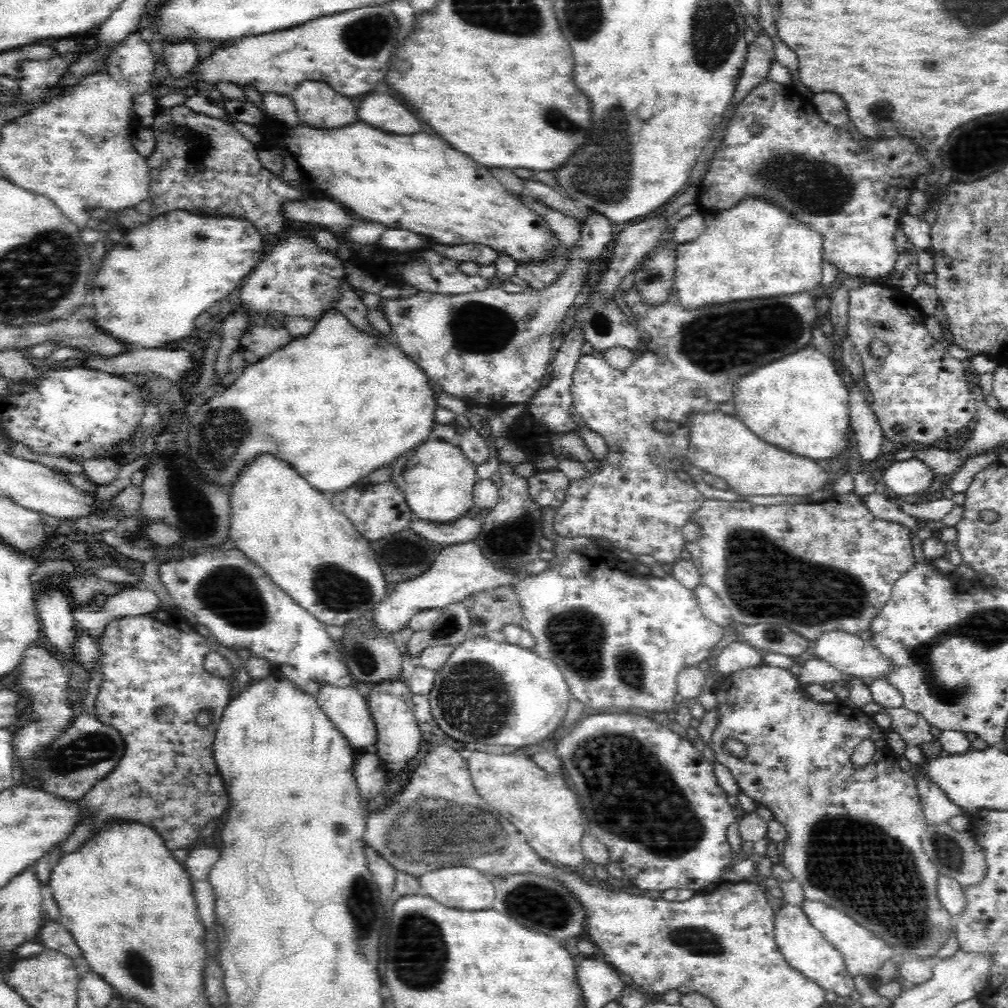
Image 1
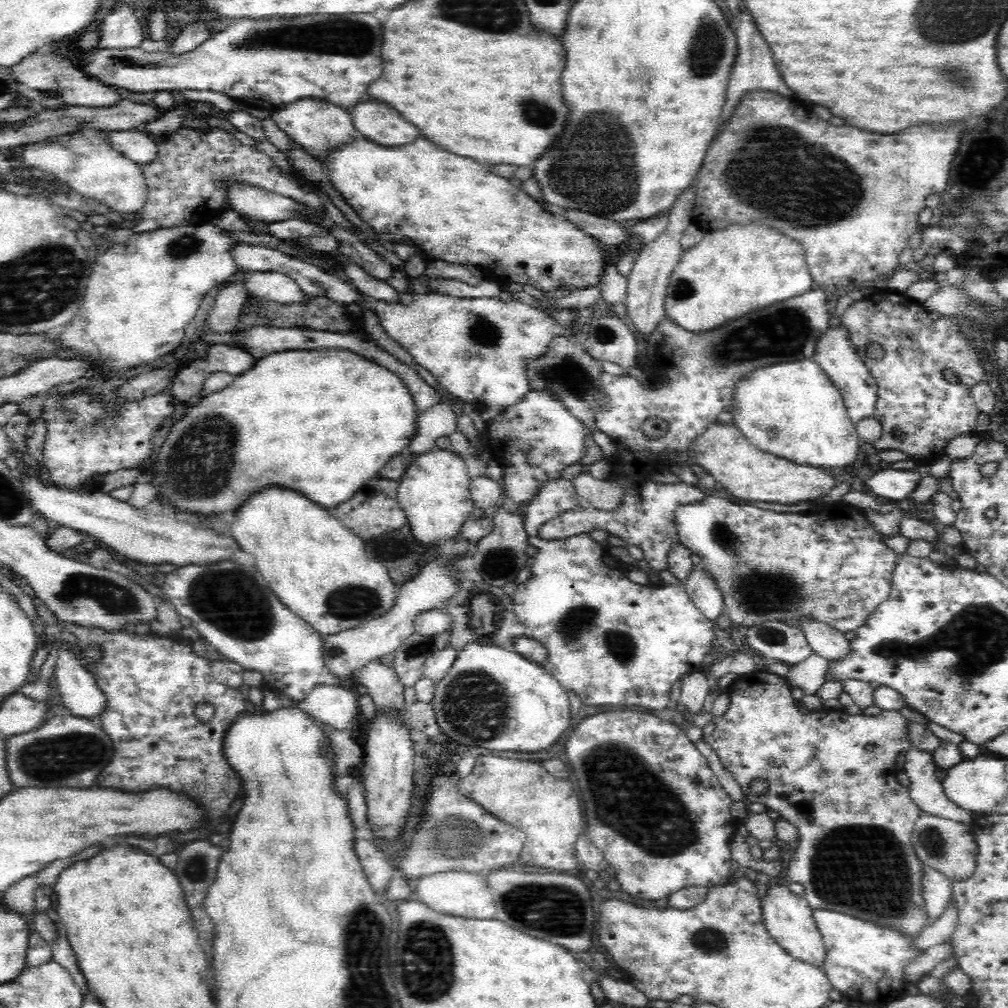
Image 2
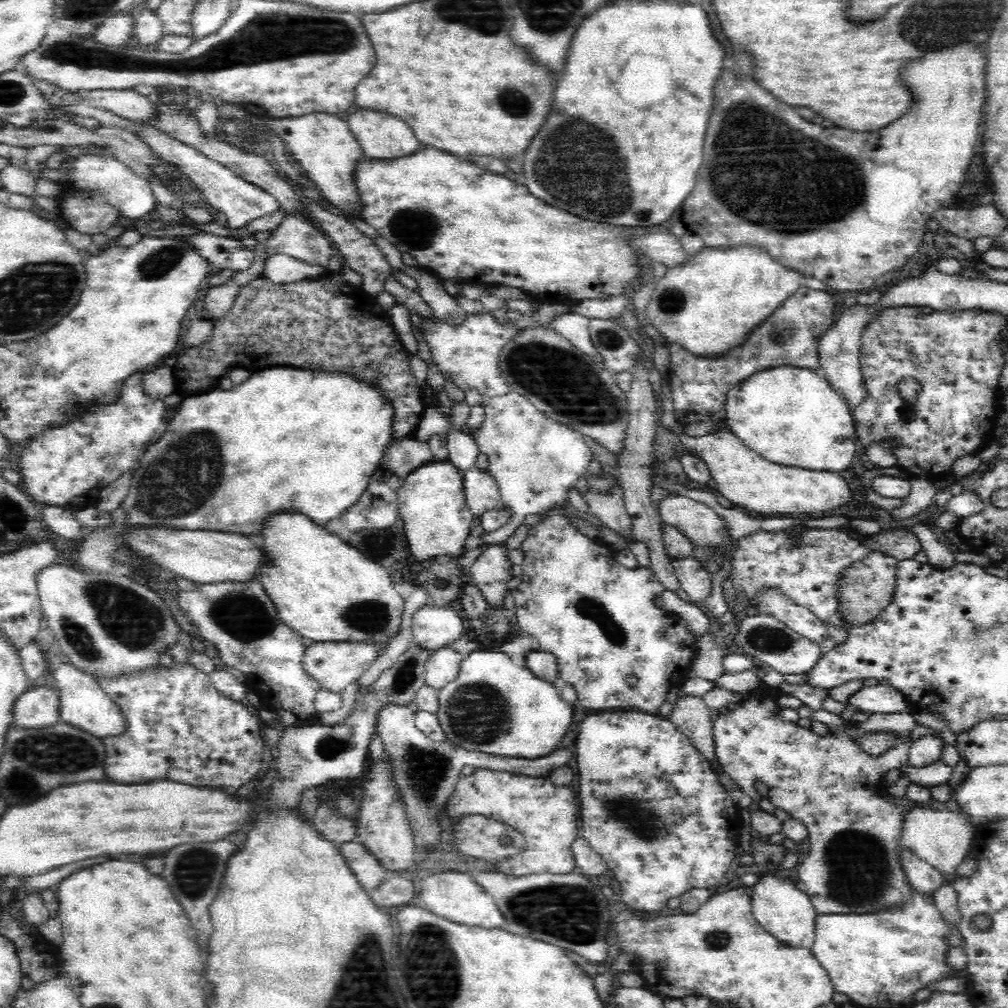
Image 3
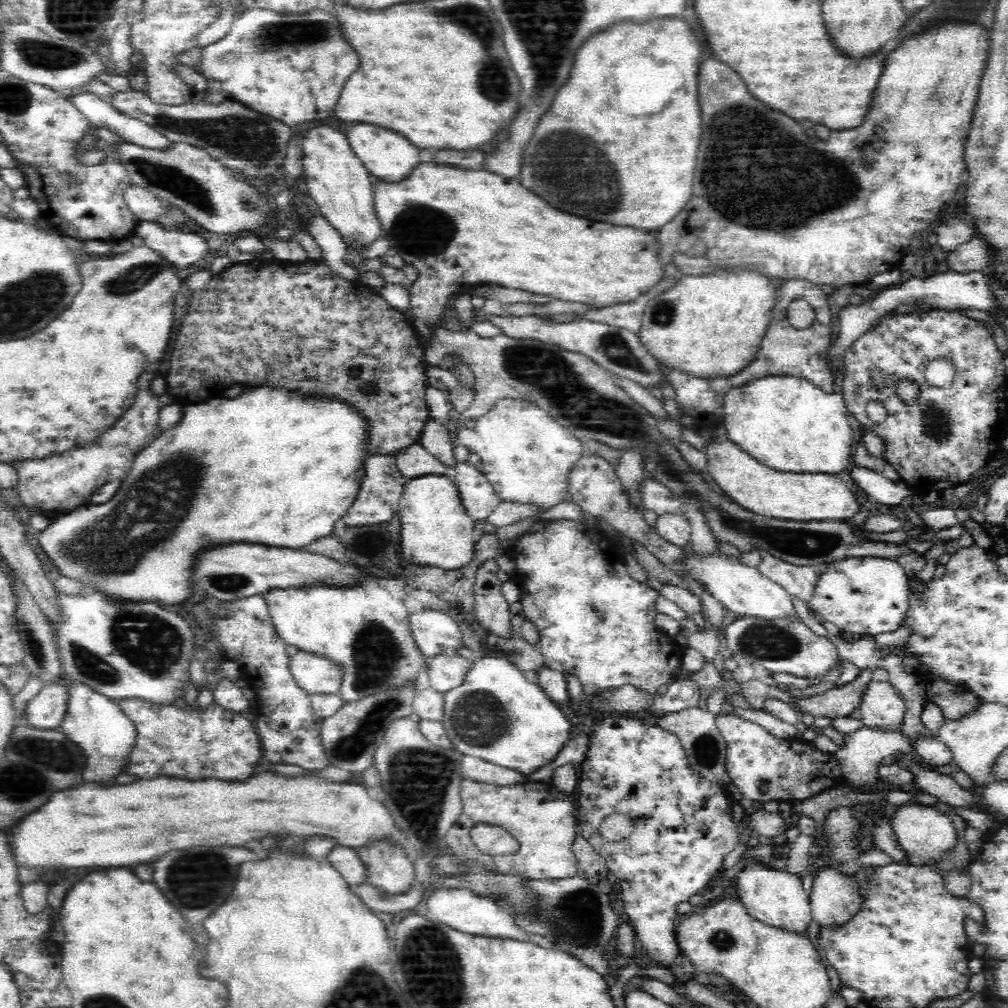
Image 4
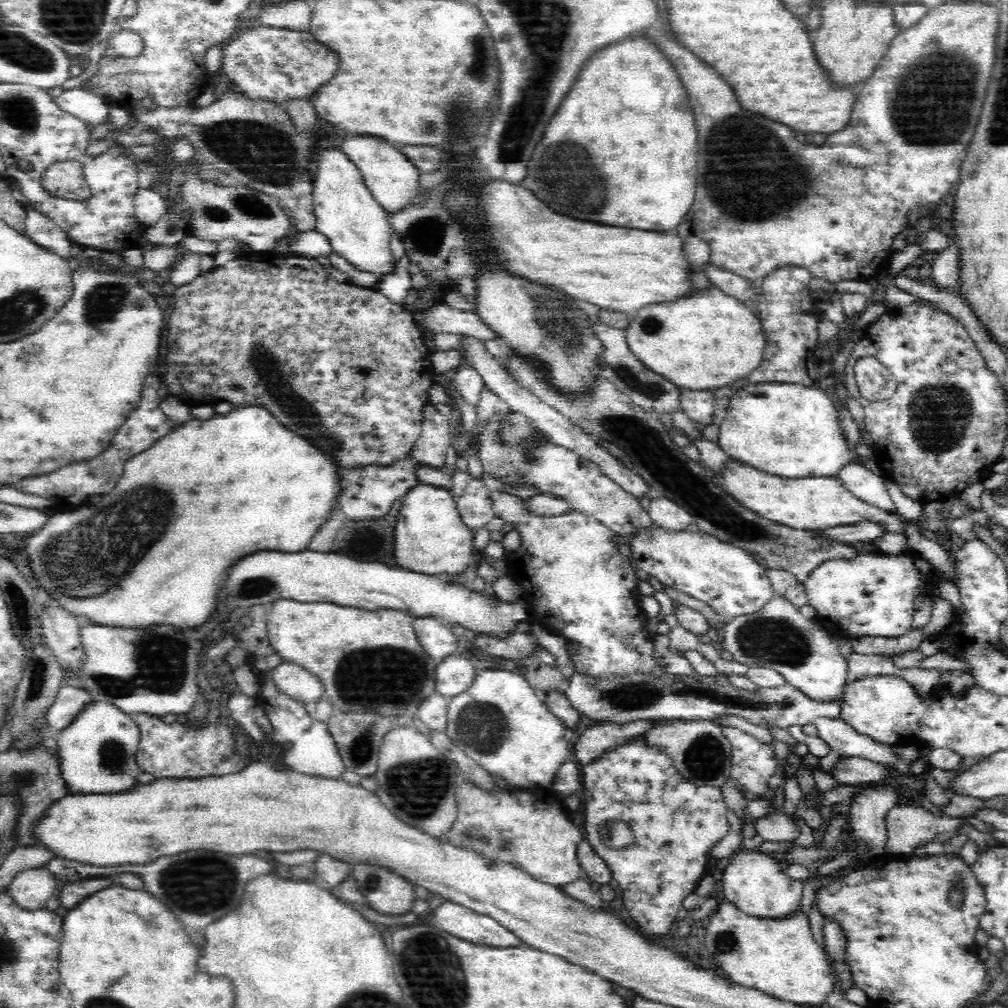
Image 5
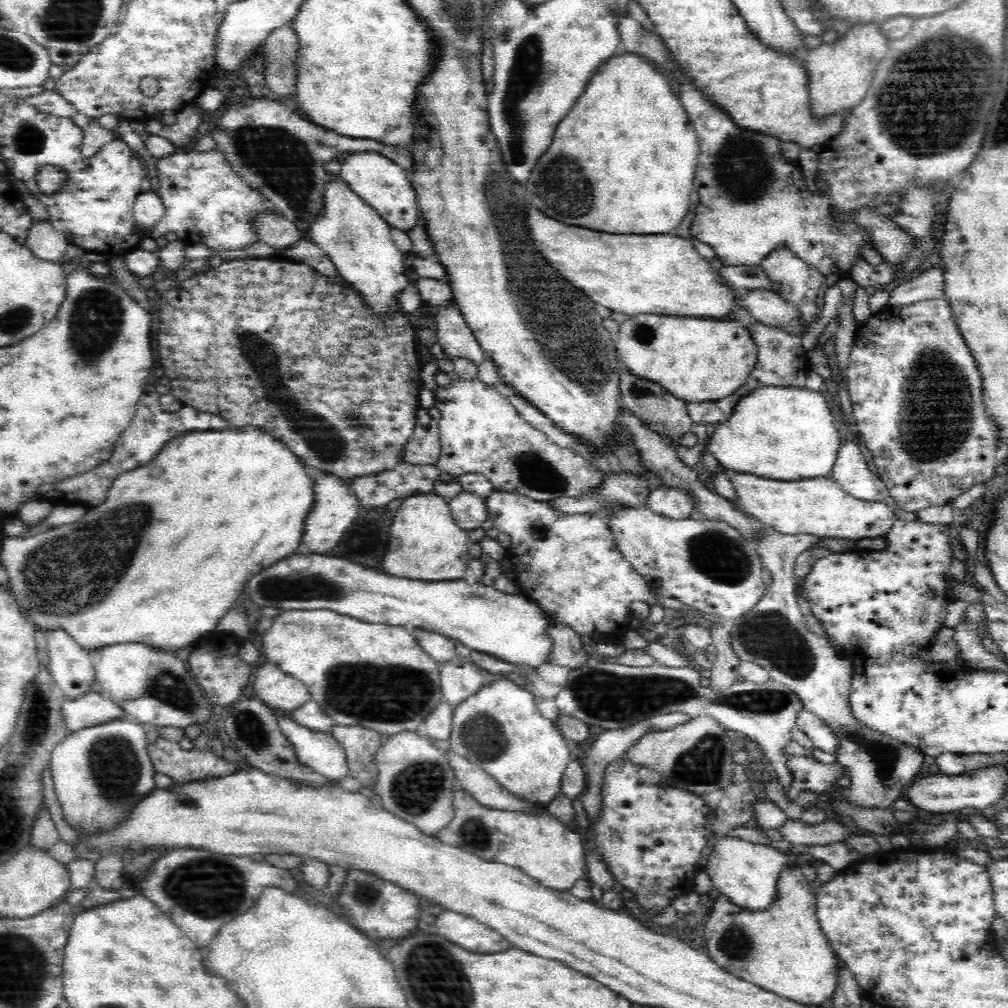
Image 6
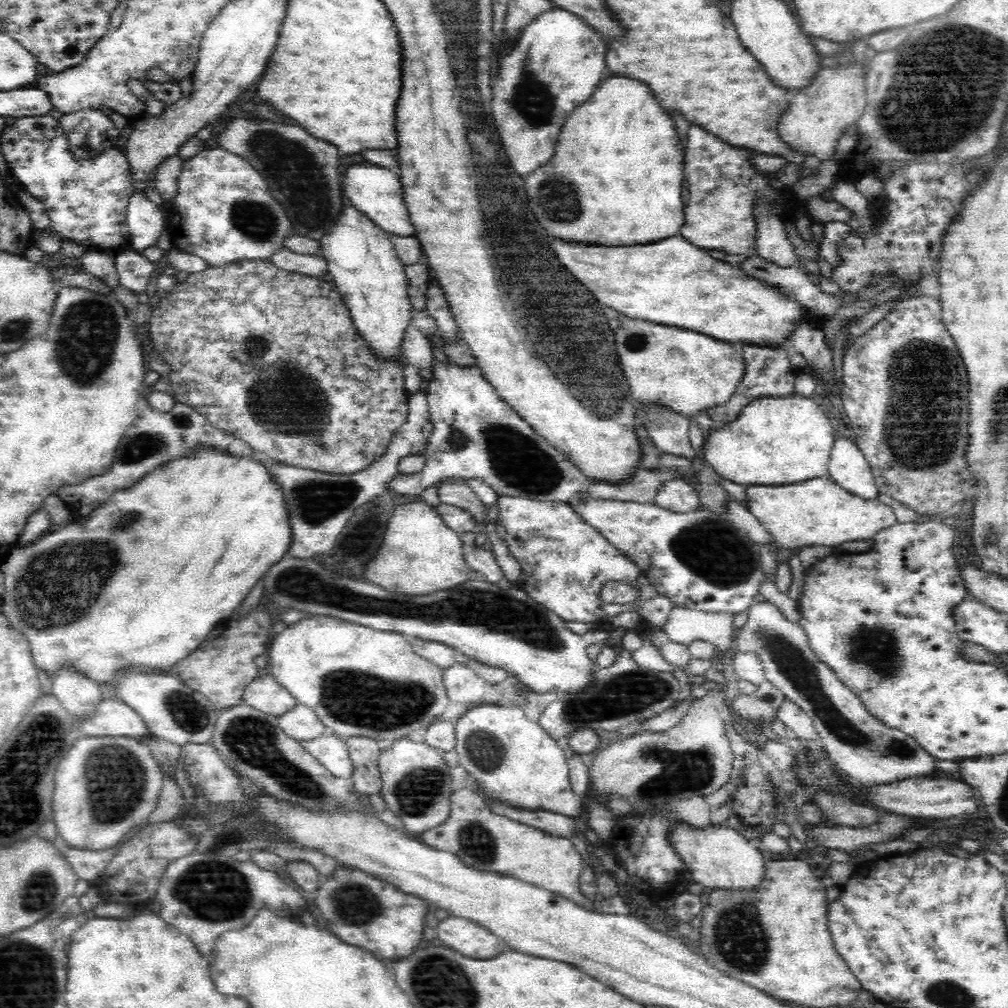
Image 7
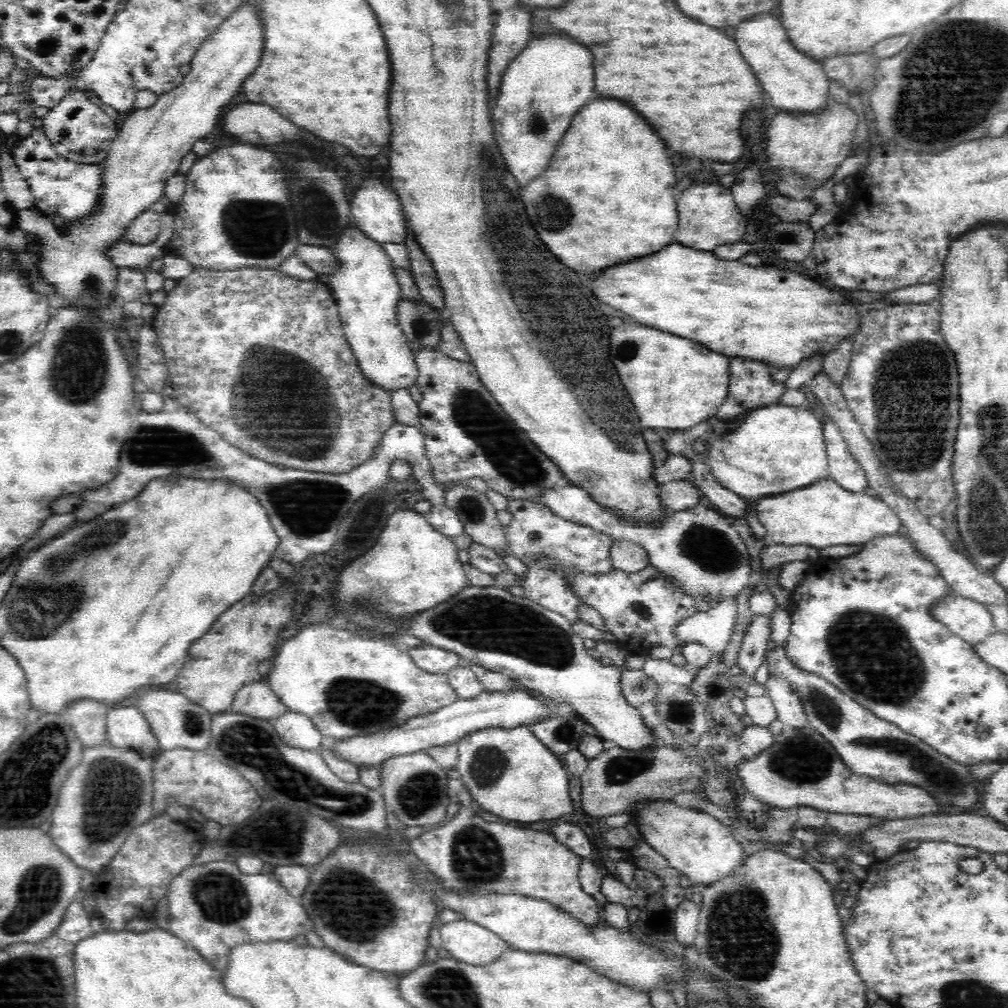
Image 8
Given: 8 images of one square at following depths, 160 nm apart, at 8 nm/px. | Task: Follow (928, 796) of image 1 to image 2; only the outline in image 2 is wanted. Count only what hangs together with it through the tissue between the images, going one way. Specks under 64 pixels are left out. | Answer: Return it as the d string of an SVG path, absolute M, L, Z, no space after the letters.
M911 747L906 751L903 771L909 776L911 800L923 811L956 822L970 824L975 813L952 803L936 777L936 763L932 752Z

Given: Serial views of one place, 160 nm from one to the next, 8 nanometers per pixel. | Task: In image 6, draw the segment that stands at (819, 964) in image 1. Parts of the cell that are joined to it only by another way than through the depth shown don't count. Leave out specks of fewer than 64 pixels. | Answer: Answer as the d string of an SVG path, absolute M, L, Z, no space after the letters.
M724 836L710 852L706 872L712 878L713 887L726 895L730 902L747 910L762 910L776 899L777 879L781 870L792 862L789 853L783 853L768 845L748 842L742 838Z

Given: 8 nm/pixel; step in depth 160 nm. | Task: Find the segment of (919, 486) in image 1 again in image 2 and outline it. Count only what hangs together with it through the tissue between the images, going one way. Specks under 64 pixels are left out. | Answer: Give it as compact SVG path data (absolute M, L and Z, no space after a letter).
M888 466L878 474L874 474L872 478L868 478L864 486L870 488L876 496L897 501L910 496L922 478L916 466L910 470Z

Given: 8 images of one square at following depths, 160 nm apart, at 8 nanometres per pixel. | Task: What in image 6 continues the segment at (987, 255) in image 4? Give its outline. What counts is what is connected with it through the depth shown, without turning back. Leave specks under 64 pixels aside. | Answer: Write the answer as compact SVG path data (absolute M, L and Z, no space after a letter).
M940 267L927 269L919 277L892 287L887 307L898 310L899 306L944 297L944 284L944 273L940 273Z

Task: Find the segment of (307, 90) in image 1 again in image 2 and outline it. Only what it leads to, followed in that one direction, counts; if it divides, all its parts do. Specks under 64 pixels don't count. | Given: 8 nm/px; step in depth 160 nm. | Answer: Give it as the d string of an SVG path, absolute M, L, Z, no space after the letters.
M298 100L298 103L287 106L287 109L271 112L270 118L276 122L293 144L303 148L303 152L310 154L313 160L326 164L330 154L336 154L342 146L348 146L362 138L353 125L352 116L340 106L328 105L320 100Z

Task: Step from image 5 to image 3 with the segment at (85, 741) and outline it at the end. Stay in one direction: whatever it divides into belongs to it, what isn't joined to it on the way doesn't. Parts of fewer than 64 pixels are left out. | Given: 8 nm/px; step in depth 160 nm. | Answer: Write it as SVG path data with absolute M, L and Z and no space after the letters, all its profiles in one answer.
M62 664L51 672L57 691L60 693L60 722L68 723L81 732L104 738L122 736L127 730L127 718L119 706L103 691L94 676L69 664Z

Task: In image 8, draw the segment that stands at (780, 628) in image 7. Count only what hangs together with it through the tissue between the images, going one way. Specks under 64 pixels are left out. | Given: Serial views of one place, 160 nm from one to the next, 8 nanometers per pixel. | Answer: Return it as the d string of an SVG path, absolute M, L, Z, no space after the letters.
M782 646L773 653L768 651L766 662L770 670L780 672L784 678L795 683L803 699L808 726L815 728L834 745L852 772L868 774L889 785L914 786L924 790L938 806L948 806L954 810L974 810L976 804L983 800L982 788L986 792L987 787L982 786L980 779L972 775L971 765L952 760L893 722L878 718L824 679L794 670L785 658Z

